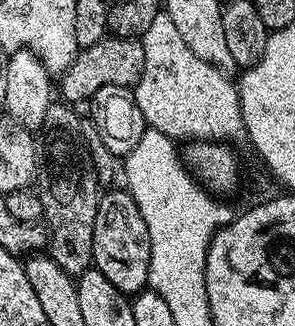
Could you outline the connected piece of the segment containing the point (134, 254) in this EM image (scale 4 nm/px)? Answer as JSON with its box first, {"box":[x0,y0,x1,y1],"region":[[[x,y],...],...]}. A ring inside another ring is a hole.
{"box":[92,189,151,296],"region":[[[127,189],[101,193],[92,237],[93,267],[102,272],[119,293],[126,296],[141,293],[148,281],[151,247],[146,220],[142,220],[142,212]]]}

